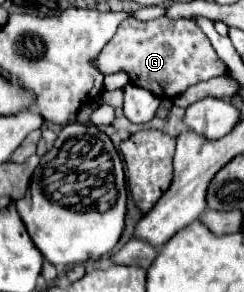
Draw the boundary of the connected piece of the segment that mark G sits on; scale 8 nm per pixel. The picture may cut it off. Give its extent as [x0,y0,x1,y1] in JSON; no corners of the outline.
[97,18,227,98]

